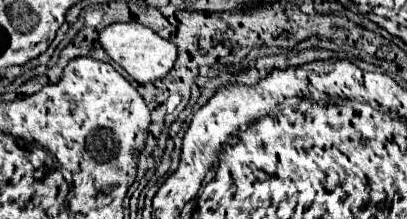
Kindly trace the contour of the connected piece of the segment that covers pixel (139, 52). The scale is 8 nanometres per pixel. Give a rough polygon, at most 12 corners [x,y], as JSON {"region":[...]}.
{"region":[[113,23],[99,45],[139,85],[163,79],[173,43],[139,23]]}

